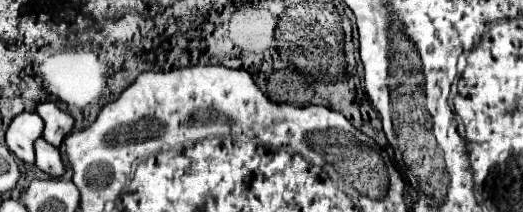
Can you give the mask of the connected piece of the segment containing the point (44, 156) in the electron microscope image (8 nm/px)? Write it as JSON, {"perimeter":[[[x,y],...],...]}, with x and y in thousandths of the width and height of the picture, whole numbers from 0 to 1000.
{"perimeter":[[[73,651],[73,660],[65,670],[65,717],[69,717],[65,774],[69,774],[80,811],[88,811],[88,821],[96,821],[96,830],[119,830],[122,774],[119,774],[119,755],[115,755],[111,698],[103,698],[103,689],[92,679],[88,660]]]}

